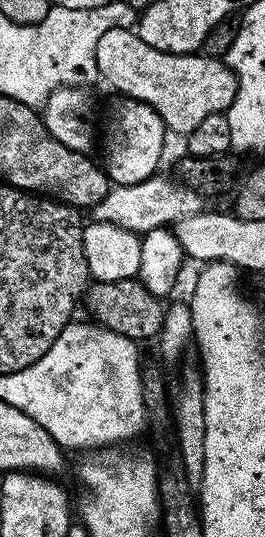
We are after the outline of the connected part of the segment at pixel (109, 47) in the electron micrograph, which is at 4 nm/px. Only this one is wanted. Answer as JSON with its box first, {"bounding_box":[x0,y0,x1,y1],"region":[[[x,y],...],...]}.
{"bounding_box":[97,29,237,135],"region":[[[112,29],[99,39],[97,48],[97,72],[102,82],[106,81],[113,89],[118,89],[125,99],[147,103],[163,119],[170,134],[187,135],[207,119],[207,115],[225,113],[237,94],[237,75],[224,60],[216,61],[213,57],[201,57],[200,52],[169,54],[156,50],[145,43],[133,29]]]}

